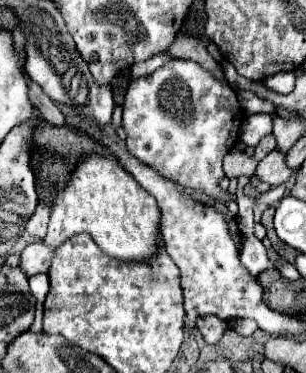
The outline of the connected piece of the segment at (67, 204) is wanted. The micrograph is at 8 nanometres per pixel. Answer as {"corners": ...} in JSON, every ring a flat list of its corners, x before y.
{"corners":[[91,153,81,159,65,191,57,195,49,219,49,231,43,241,57,249,77,233,89,233,99,249,111,259,147,263,159,253,161,209,117,161]]}

